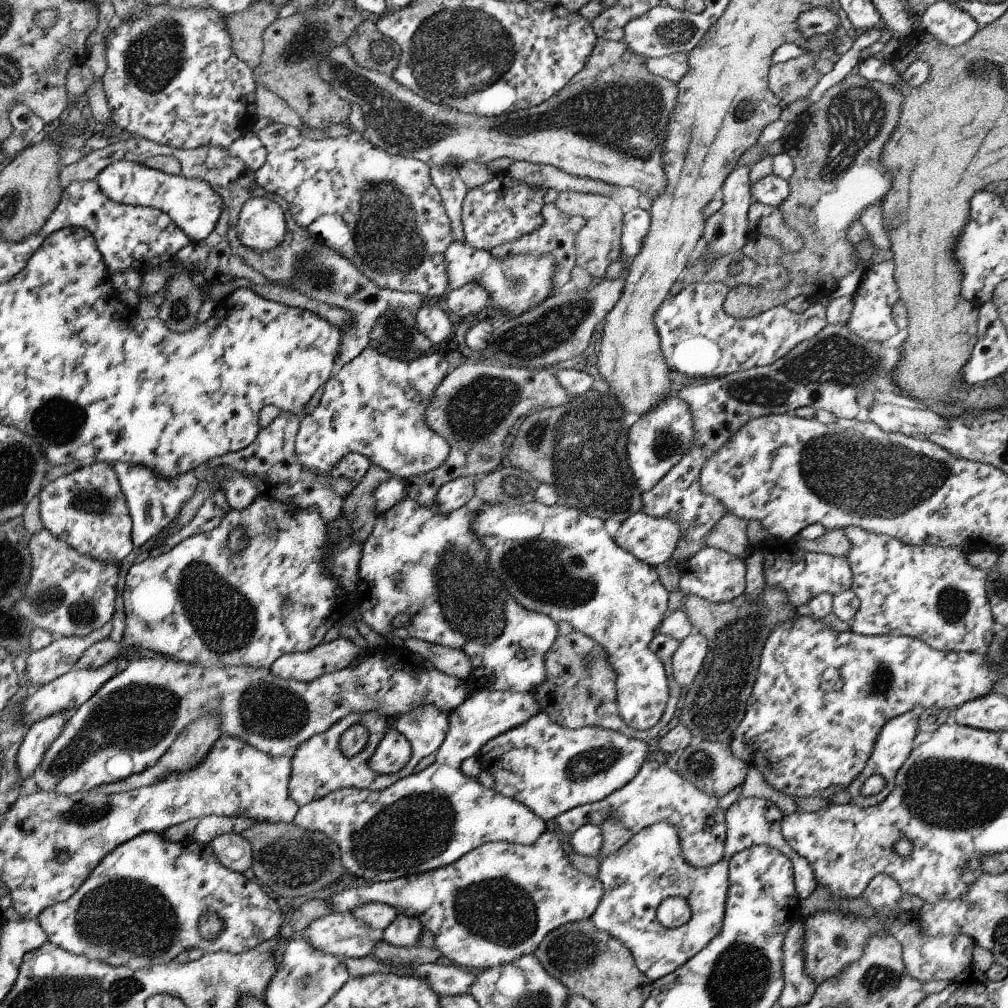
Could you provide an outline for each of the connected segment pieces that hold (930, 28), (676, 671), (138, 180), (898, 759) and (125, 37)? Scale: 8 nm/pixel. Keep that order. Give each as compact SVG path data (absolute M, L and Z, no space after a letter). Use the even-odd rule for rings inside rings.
M946 1L931 4L921 17L919 31L928 36L936 37L944 46L957 47L964 44L973 34L978 32L978 23L965 10L955 7Z
M700 633L690 634L679 642L672 659L672 673L680 686L692 684L692 680L704 664L709 651L709 640Z
M121 160L108 165L98 177L100 188L116 202L160 209L171 215L192 242L205 239L224 210L223 199L206 181L171 175L142 163Z
M912 711L905 712L904 714L895 716L891 721L888 721L880 731L880 734L876 737L876 742L871 754L871 757L868 759L867 765L864 767L864 770L851 782L849 788L846 791L849 791L852 794L852 800L850 803L853 805L858 805L861 807L871 807L872 805L882 802L895 785L895 776L899 771L899 768L906 762L908 756L912 752L912 749L915 747L915 738L917 735L917 728L919 725L919 718L915 716ZM872 774L878 774L882 776L886 781L886 785L882 788L882 791L878 792L876 795L863 796L860 793L860 788L864 784L864 781L867 778L870 778Z
M143 4L136 14L132 12L129 21L119 23L115 21L111 29L106 32L105 49L107 70L103 75L102 82L106 98L111 108L112 121L114 126L120 131L126 131L134 137L142 137L160 145L166 145L177 149L198 149L207 146L221 146L228 148L234 144L236 140L246 137L252 133L252 128L259 119L256 115L255 98L255 82L252 77L252 68L243 60L235 55L235 51L231 46L231 35L228 34L225 26L225 16L216 9L175 9L168 4L150 5Z

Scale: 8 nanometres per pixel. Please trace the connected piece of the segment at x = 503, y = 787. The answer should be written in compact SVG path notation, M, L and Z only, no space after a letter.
M543 710L525 723L486 741L475 754L481 769L493 775L495 790L524 803L546 823L577 806L595 803L628 784L646 761L648 743L599 726L569 729L555 723Z

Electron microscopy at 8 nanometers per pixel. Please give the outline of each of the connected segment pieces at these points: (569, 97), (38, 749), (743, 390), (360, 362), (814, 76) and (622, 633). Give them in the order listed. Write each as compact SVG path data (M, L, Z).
M598 38L595 42L590 58L587 60L586 66L560 92L554 94L545 100L541 105L536 105L524 110L512 111L508 114L501 114L496 117L485 117L472 113L465 113L450 105L434 104L431 100L418 96L409 88L398 84L392 77L384 76L381 72L373 71L372 69L363 69L359 67L352 59L351 50L344 45L335 47L331 51L325 52L325 57L321 61L319 75L328 81L340 98L351 103L356 103L362 108L363 117L366 124L365 138L374 146L385 148L388 154L402 155L405 157L415 158L416 160L430 164L431 166L452 165L459 168L466 161L474 161L477 163L492 162L495 158L514 158L515 161L528 161L539 165L552 165L568 174L577 177L593 178L594 180L603 180L606 183L618 186L632 186L640 193L648 194L654 198L662 193L667 187L667 176L661 164L661 156L664 149L664 144L667 138L667 124L670 113L676 106L678 96L678 85L671 80L653 75L648 72L645 66L645 57L636 54L631 49L628 49L625 43L620 41L609 41Z
M71 712L55 714L30 726L16 753L15 763L21 776L21 782L32 776L36 768L40 766L43 756L62 732Z
M847 324L826 325L814 338L798 343L787 355L778 359L767 367L752 367L748 370L730 373L717 380L709 380L705 384L692 384L677 393L677 397L684 399L690 407L695 426L695 439L682 460L675 464L664 478L661 478L649 491L641 493L642 508L647 515L672 519L680 524L681 537L677 540L675 551L664 563L667 566L679 566L686 559L695 555L702 547L706 547L705 536L716 526L716 523L726 514L730 514L727 508L716 497L704 493L701 487L700 477L704 463L715 452L718 452L725 443L731 440L747 422L766 415L781 415L794 413L800 407L812 407L829 410L838 419L856 419L862 410L856 401L858 389L862 383L875 382L897 395L908 396L902 392L895 381L895 370L900 364L903 352L902 348L882 348L881 343L867 341L859 337Z
M367 346L353 358L348 364L345 364L336 374L332 375L327 381L326 386L324 386L324 393L320 398L318 406L314 411L302 417L301 425L299 426L299 431L296 435L295 440L295 451L298 457L298 460L301 462L305 471L314 471L317 476L324 475L330 471L334 471L336 468L336 461L339 461L340 458L344 457L348 453L360 453L363 454L371 464L376 464L384 470L388 470L390 474L393 474L397 479L402 480L403 482L412 477L420 476L426 474L427 472L433 471L435 468L438 468L447 458L449 453L449 444L446 442L445 438L442 438L437 432L434 432L430 427L425 423L425 412L429 407L431 396L434 394L437 386L440 386L440 383L446 378L446 375L449 373L450 369L448 362L440 356L438 353L434 354L423 354L419 357L416 357L413 361L401 360L398 358L387 357L384 354L378 353L374 348Z
M807 52L783 63L773 63L769 68L770 90L782 101L782 105L809 96L821 79L821 74L814 69L815 62L816 56Z
M536 500L531 503L520 506L504 506L504 505L483 505L476 510L477 517L472 525L472 530L477 534L485 549L489 552L487 561L489 562L490 572L497 581L502 584L512 598L519 602L524 608L528 610L544 613L559 623L560 621L570 622L576 631L583 632L595 640L608 655L608 662L615 672L616 685L616 702L619 708L620 716L629 727L635 729L649 729L652 728L662 718L669 699L669 684L664 663L660 657L649 647L653 638L657 634L657 630L661 622L665 619L666 610L668 610L668 593L660 580L658 579L658 572L656 566L650 566L648 563L638 560L632 553L624 550L617 545L614 538L604 528L604 521L601 518L590 516L581 510L566 505L545 505Z

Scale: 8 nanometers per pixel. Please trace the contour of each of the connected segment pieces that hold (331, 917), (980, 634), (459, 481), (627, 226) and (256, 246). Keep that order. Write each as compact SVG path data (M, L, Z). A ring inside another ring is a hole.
M332 912L313 920L302 934L315 949L326 954L362 958L371 955L376 944L368 938L368 928L350 912Z
M847 526L843 528L844 534L851 542L850 550L846 553L852 574L853 583L851 589L860 599L861 606L855 614L855 624L852 630L863 635L906 635L909 637L919 638L928 646L931 646L937 651L962 651L962 652L983 652L986 650L989 642L993 637L993 614L991 613L991 604L987 597L986 581L987 573L982 569L972 566L966 556L968 552L962 547L941 547L934 544L925 545L907 545L901 540L895 539L893 536L885 534L876 534L864 530L857 526Z
M460 477L443 485L435 496L438 502L437 510L442 514L448 514L467 506L475 493L475 478Z
M634 207L623 216L621 252L633 259L640 251L651 225L651 214Z
M254 197L240 213L237 238L244 246L262 253L280 246L286 231L284 212L278 203Z

